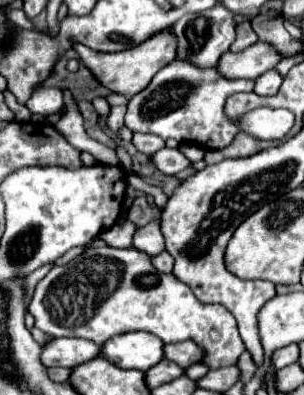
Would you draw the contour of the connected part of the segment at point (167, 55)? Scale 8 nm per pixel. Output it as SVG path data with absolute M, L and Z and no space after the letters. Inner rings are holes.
M164 29L156 35L152 35L150 39L146 39L144 43L126 49L122 53L98 53L92 51L84 45L74 45L74 49L78 51L78 55L82 57L82 61L86 63L86 67L96 75L96 79L108 87L114 93L120 93L124 97L134 97L138 91L142 91L142 87L146 87L146 83L154 77L154 71L158 71L158 67L164 67L166 63L176 59L176 45L178 39L170 29Z

